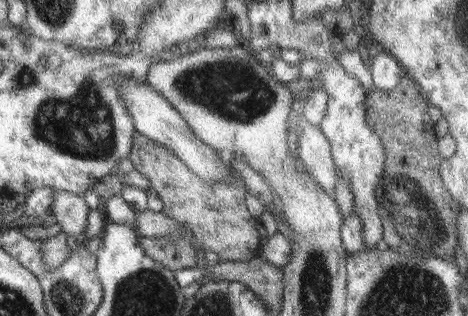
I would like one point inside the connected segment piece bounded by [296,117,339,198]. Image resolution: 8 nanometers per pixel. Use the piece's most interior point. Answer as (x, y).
(314, 149)

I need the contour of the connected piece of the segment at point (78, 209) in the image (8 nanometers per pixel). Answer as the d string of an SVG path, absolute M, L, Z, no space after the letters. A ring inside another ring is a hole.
M55 190L50 213L56 216L62 231L68 233L73 242L87 242L86 220L90 208L83 195L76 195L69 191Z

